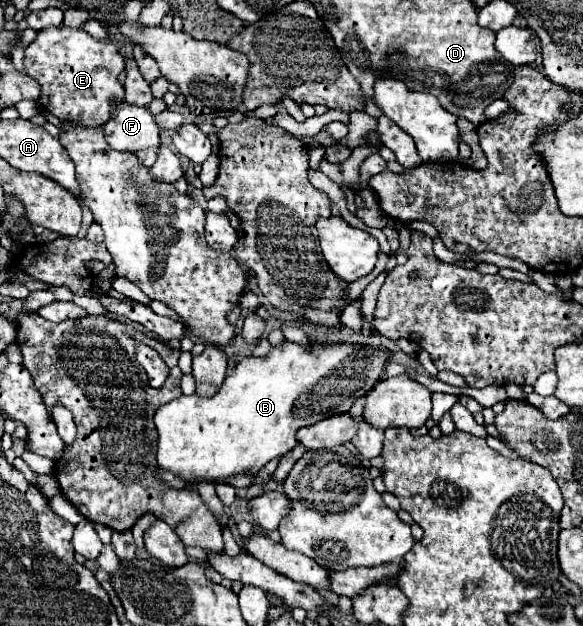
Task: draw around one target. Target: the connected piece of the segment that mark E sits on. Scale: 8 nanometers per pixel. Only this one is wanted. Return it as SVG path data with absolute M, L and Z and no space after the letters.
M47 26L25 50L25 72L41 86L41 106L59 120L77 120L85 126L103 126L113 112L111 96L123 98L123 86L117 76L123 72L123 56L117 46L105 38L95 40L81 28Z

